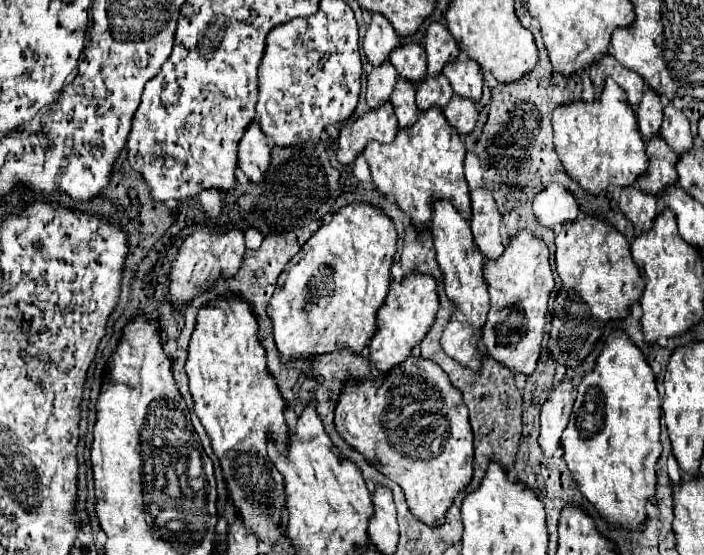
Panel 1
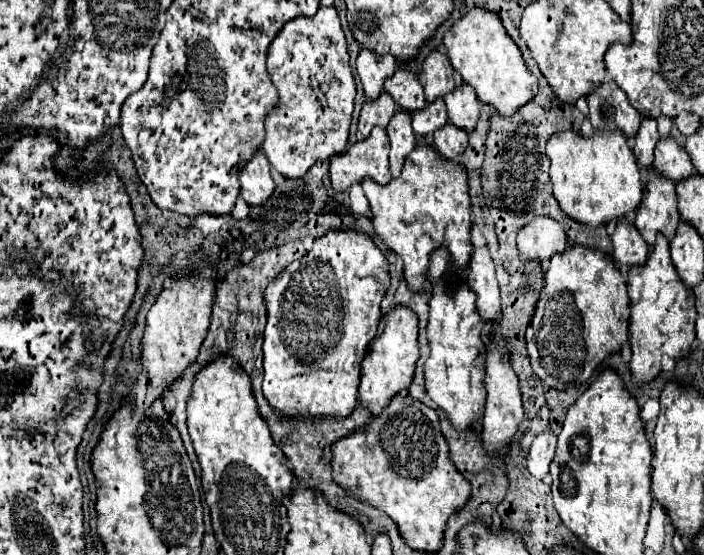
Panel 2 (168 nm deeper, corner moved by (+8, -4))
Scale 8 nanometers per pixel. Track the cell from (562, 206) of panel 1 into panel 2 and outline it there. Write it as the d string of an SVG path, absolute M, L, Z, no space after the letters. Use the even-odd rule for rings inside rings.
M537 216L531 224L519 230L517 248L521 262L545 262L551 256L565 252L567 238L557 220Z

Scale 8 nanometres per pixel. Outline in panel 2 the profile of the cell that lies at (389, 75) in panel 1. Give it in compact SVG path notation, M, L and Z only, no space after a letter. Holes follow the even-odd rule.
M383 92L375 102L365 102L361 116L359 116L359 134L363 138L367 138L367 134L371 132L373 126L381 126L387 128L387 122L393 118L397 106L393 102L393 98L389 98L387 92Z

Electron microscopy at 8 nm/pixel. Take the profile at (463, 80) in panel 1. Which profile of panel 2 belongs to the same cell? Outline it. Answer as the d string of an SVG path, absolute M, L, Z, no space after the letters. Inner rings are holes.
M461 84L455 88L455 92L445 96L447 112L449 112L449 122L465 132L473 132L479 120L479 100L477 94L471 90L471 86Z

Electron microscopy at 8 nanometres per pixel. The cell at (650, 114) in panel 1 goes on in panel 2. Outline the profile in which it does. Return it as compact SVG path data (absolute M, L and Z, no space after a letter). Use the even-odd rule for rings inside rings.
M643 118L641 128L635 136L635 146L633 146L633 154L637 158L637 164L641 168L651 168L653 164L653 150L655 144L659 142L659 132L657 132L657 122L653 118Z

